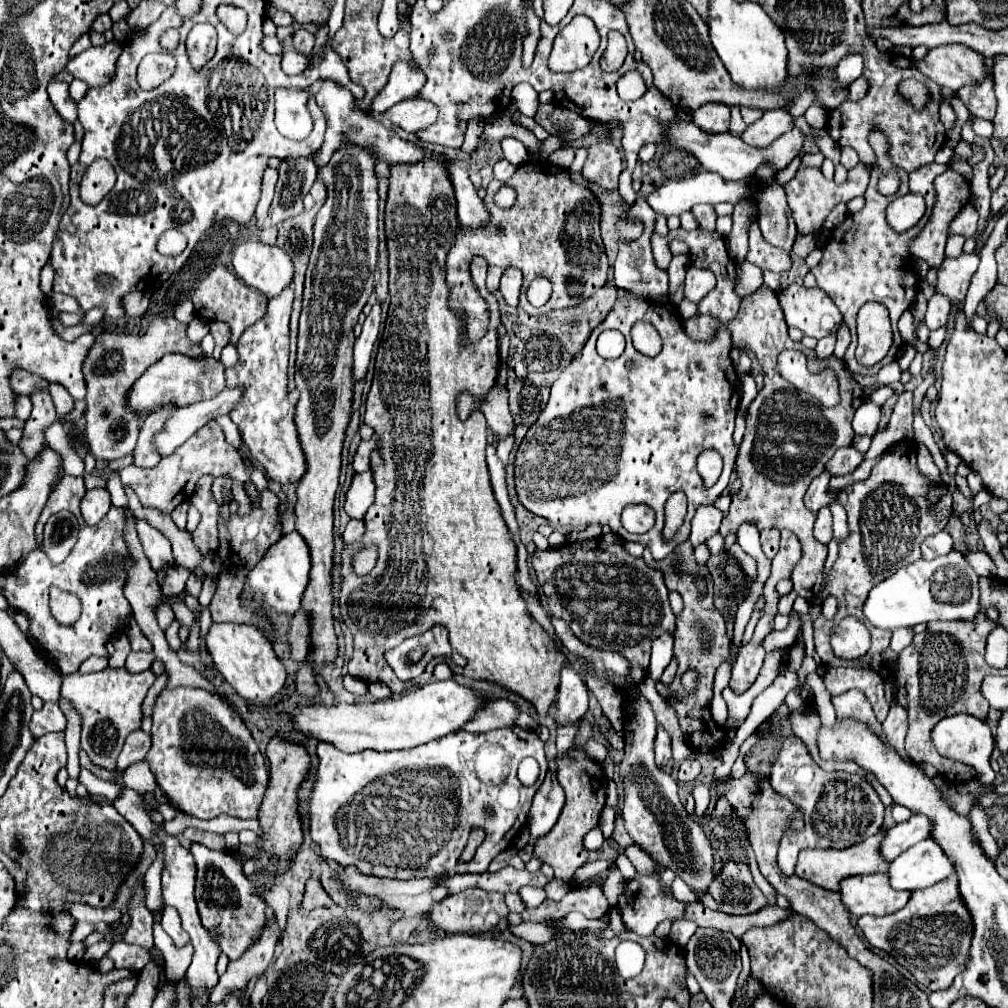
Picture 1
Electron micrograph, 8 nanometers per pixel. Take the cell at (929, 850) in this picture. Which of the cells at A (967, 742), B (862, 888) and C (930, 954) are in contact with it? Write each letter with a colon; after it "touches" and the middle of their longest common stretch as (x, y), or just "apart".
A: apart
B: touches (893, 886)
C: touches (935, 884)

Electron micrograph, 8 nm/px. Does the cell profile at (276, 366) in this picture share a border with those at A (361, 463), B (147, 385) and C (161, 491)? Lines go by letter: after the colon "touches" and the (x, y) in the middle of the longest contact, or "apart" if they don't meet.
A: apart
B: touches (225, 377)
C: touches (263, 470)

